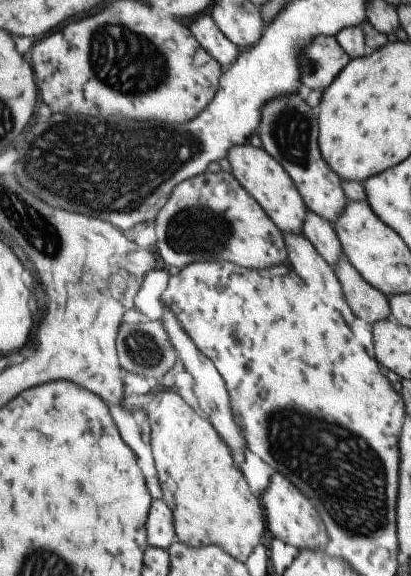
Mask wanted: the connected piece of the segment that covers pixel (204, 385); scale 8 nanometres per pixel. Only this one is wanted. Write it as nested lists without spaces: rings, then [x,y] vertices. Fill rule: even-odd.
[[[162,302],[161,304],[163,305],[162,322],[164,326],[166,326],[166,330],[168,330],[170,338],[172,338],[172,342],[174,342],[174,347],[177,349],[179,358],[185,366],[185,370],[194,378],[194,393],[200,404],[200,408],[208,418],[210,418],[210,422],[212,422],[218,434],[225,440],[231,450],[246,452],[246,450],[248,450],[248,440],[244,438],[244,432],[242,432],[242,428],[240,428],[238,422],[236,422],[234,408],[232,408],[230,394],[224,378],[219,374],[214,362],[198,349],[194,340],[190,338],[188,332],[184,330],[178,318],[176,318],[176,314],[172,312],[166,304]]]

